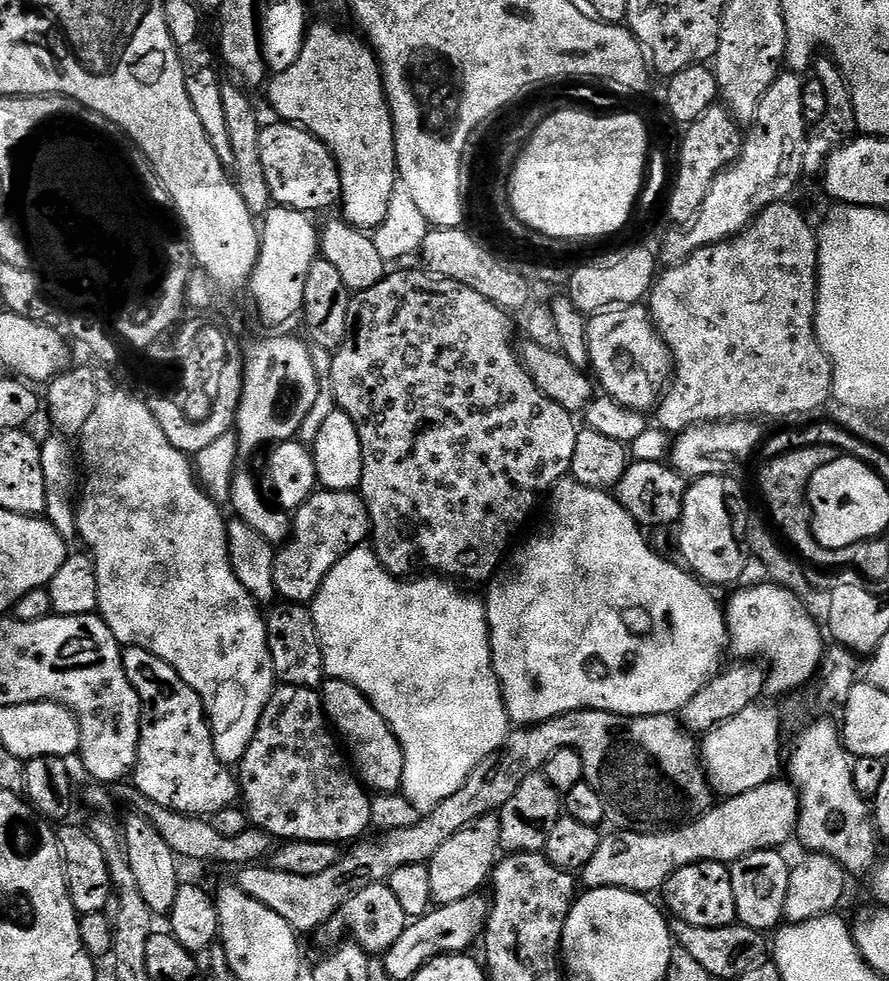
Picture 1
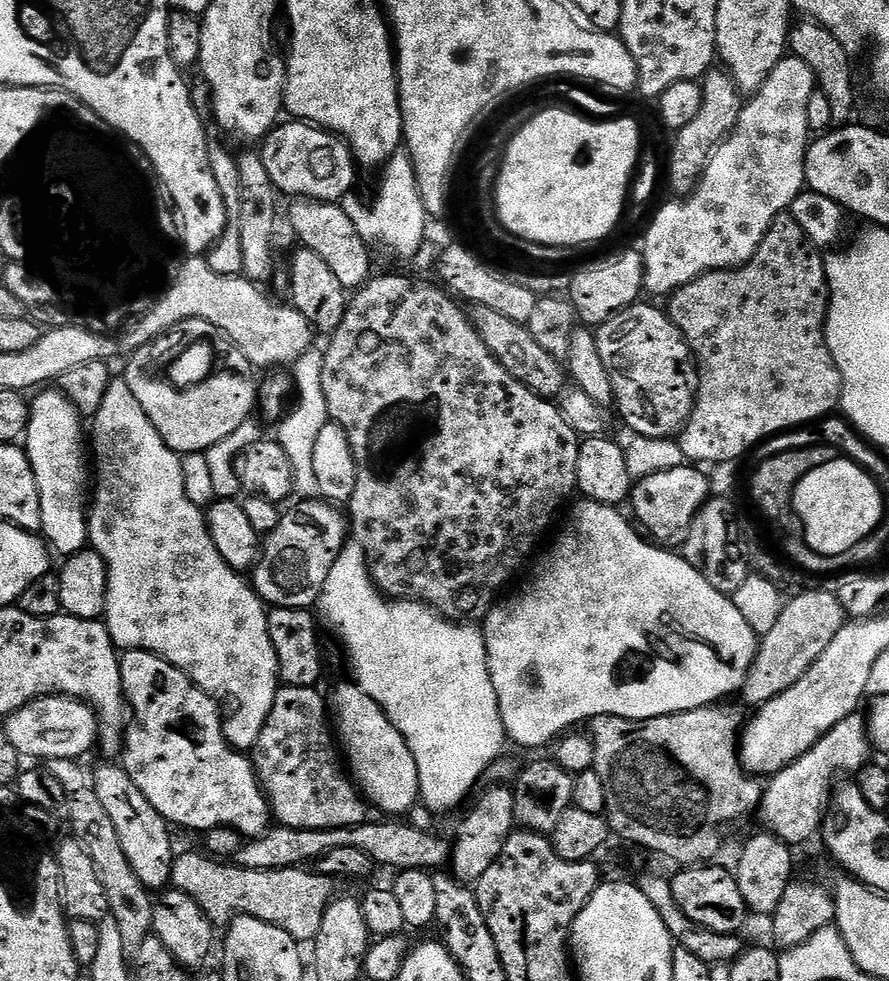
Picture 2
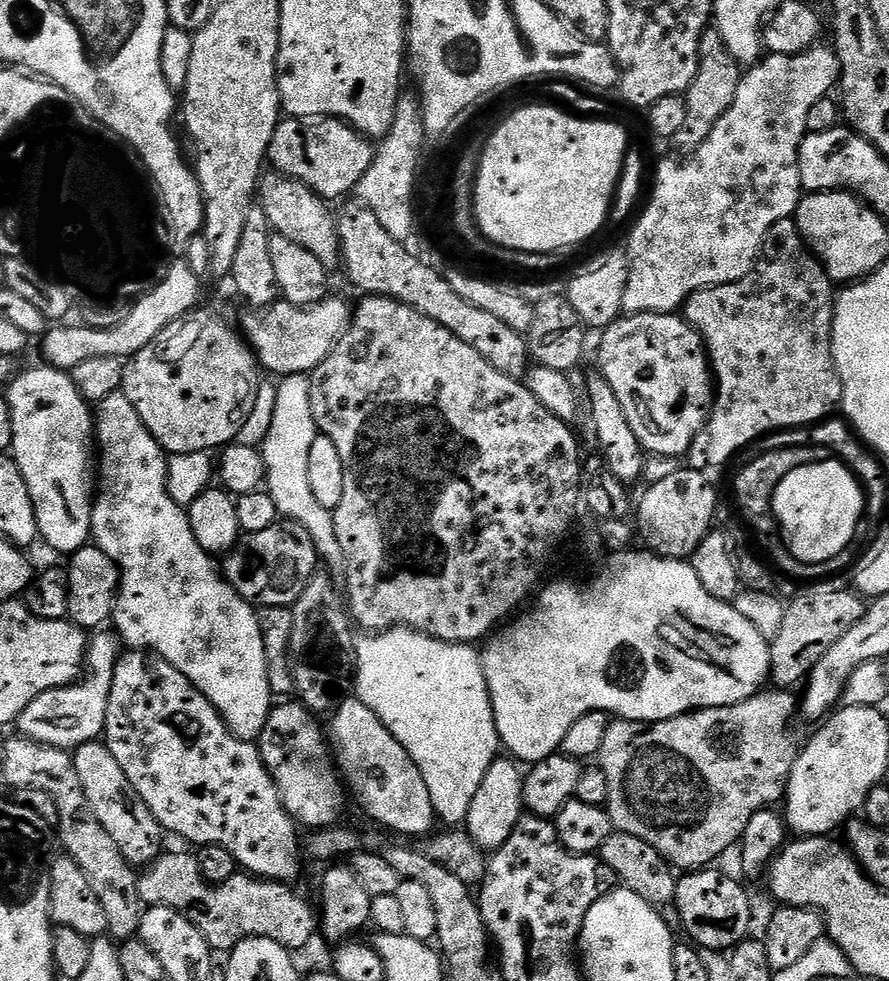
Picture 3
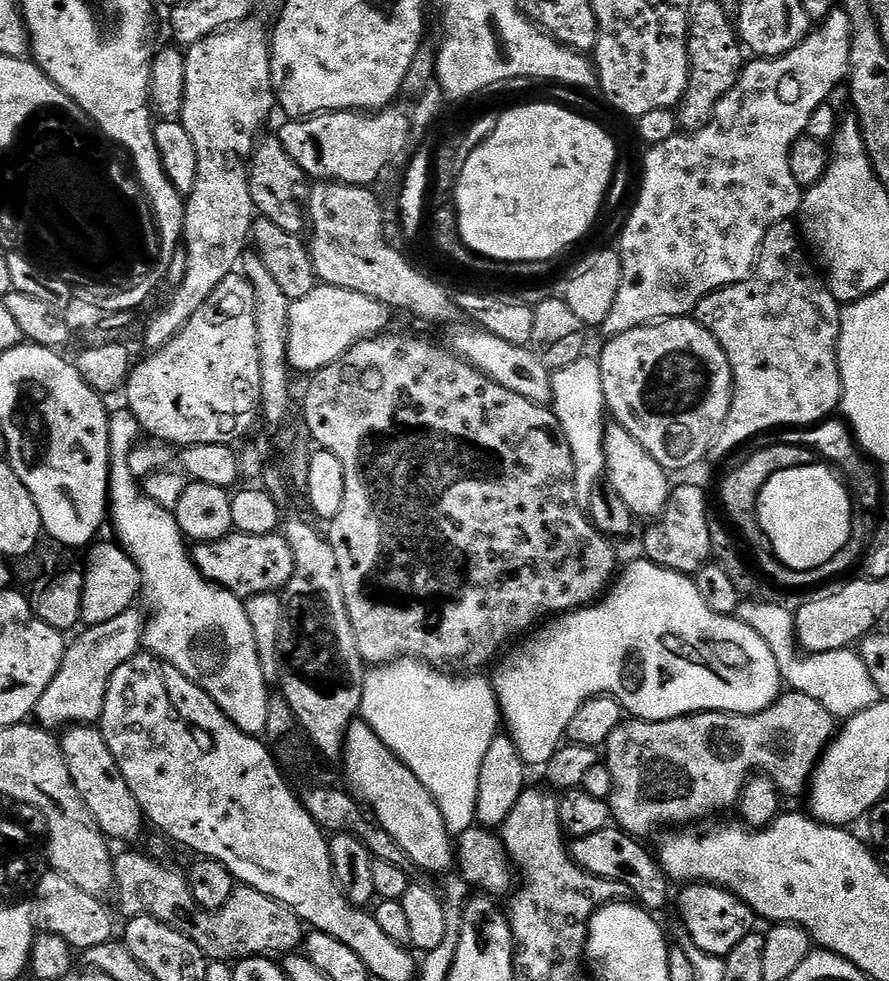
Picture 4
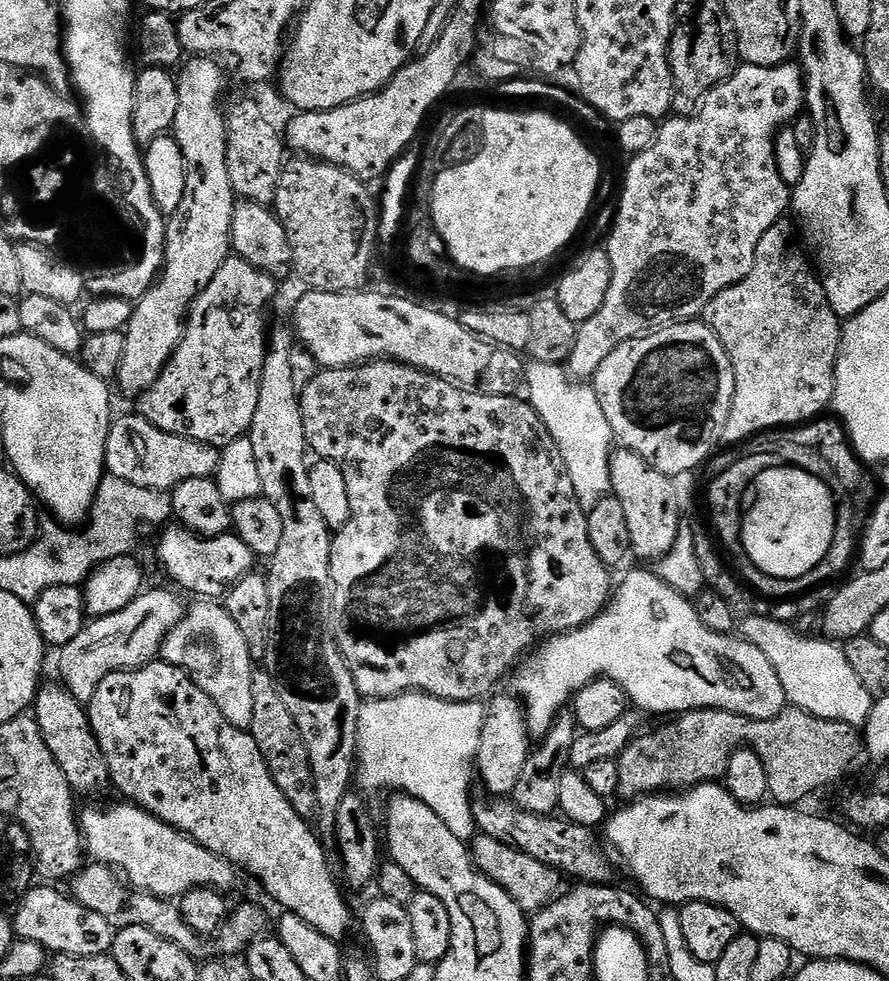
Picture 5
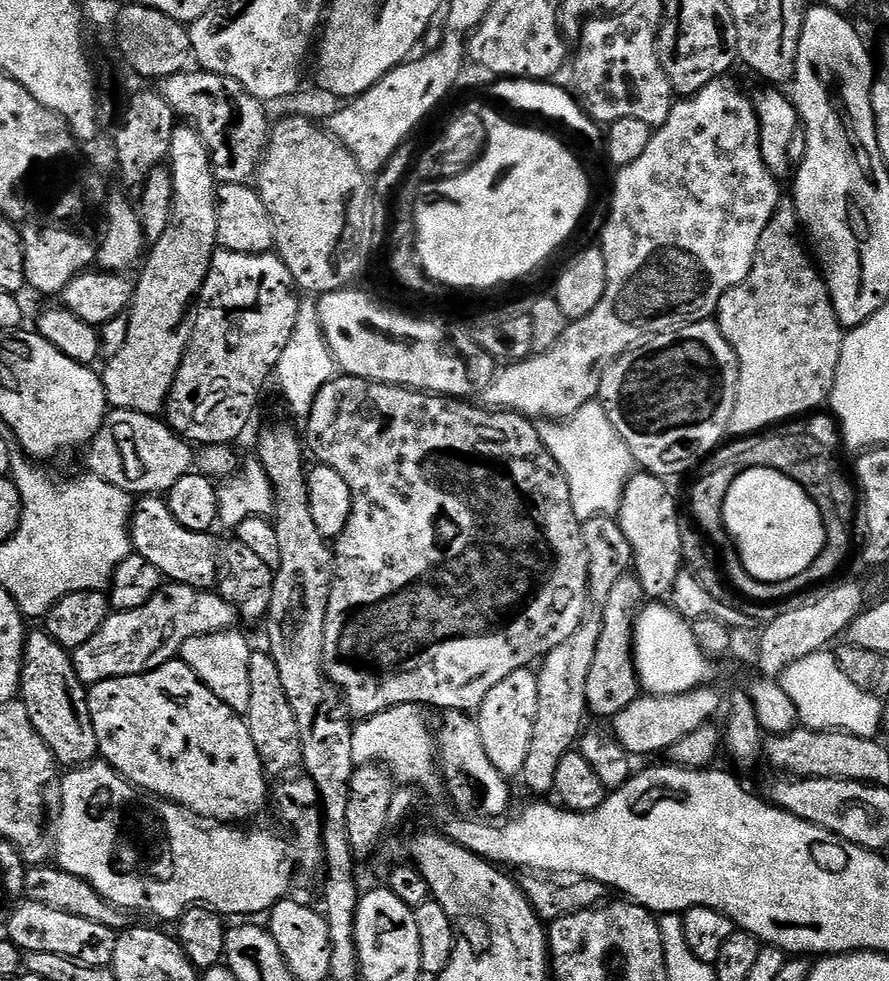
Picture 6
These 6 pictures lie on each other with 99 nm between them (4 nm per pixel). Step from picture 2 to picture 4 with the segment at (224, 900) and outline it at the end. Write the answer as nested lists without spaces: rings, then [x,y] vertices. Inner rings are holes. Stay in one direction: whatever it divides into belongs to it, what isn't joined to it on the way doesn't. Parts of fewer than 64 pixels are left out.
[[[124,852],[121,856],[119,853],[114,860],[112,879],[114,896],[116,892],[117,909],[115,908],[115,911],[117,913],[120,911],[124,918],[134,916],[158,918],[158,922],[169,924],[171,928],[177,928],[179,932],[186,934],[186,938],[190,938],[190,942],[194,942],[198,950],[202,950],[202,954],[212,962],[239,962],[248,960],[252,956],[283,958],[295,953],[306,939],[305,925],[292,913],[292,909],[253,888],[237,887],[226,902],[226,906],[222,906],[216,912],[204,911],[194,902],[194,894],[187,875],[183,871],[180,873],[176,868],[167,868],[166,865],[159,864],[158,861],[151,860],[140,852]]]

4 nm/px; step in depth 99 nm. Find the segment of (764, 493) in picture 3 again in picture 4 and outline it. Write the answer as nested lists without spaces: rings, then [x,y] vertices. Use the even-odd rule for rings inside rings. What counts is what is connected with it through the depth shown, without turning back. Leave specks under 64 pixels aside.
[[[769,442],[765,448],[757,450],[753,456],[748,456],[724,481],[720,484],[720,504],[724,507],[726,515],[732,519],[732,524],[744,535],[744,540],[752,548],[764,548],[766,541],[764,531],[760,529],[760,519],[756,513],[758,498],[762,494],[762,486],[770,482],[774,473],[781,468],[797,468],[807,464],[817,463],[818,457],[815,452],[803,448],[797,444],[777,444]]]

